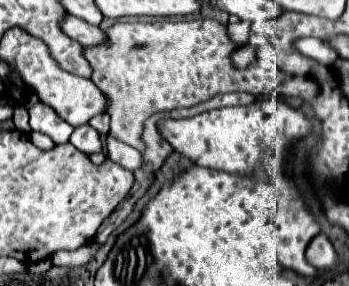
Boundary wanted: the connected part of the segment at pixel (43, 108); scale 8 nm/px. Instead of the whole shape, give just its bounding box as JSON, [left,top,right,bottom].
[29,103,73,143]

